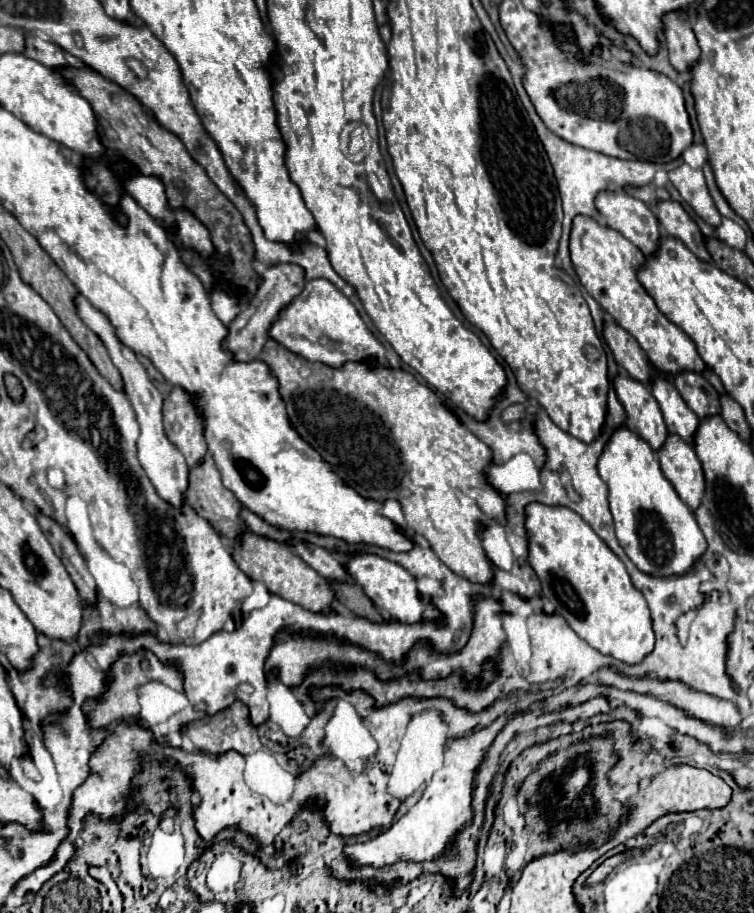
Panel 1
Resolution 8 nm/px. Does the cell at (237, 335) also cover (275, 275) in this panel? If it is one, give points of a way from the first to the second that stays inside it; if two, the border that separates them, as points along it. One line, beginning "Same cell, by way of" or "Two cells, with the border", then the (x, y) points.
Same cell, by way of (243, 339)

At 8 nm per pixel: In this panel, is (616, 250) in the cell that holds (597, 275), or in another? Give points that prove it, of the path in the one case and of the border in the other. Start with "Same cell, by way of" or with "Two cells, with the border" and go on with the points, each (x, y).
Same cell, by way of (602, 274), (617, 263)

